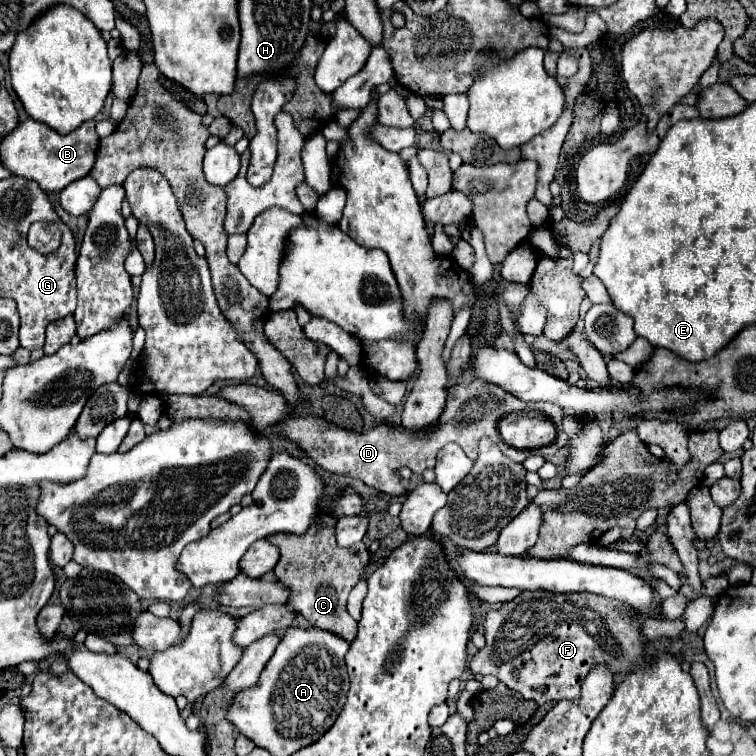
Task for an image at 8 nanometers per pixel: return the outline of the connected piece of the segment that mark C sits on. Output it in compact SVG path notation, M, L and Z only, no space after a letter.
M312 524L310 530L302 536L296 534L274 534L270 538L280 550L280 559L274 568L276 582L284 584L290 590L288 606L300 612L312 626L334 632L346 642L356 638L356 620L346 612L348 592L358 584L362 566L368 564L368 548L364 542L350 548L340 548L336 544L334 528L316 530Z

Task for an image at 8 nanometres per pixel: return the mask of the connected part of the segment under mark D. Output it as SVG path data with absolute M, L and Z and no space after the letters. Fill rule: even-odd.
M472 380L470 384L456 384L456 386L446 388L446 404L444 404L440 418L424 430L408 430L402 424L380 422L378 426L374 426L368 432L354 432L354 430L346 430L338 424L332 424L332 420L328 420L324 416L306 416L306 418L288 416L286 424L278 426L278 432L284 438L296 442L308 456L312 456L316 460L318 466L326 468L328 472L362 480L364 484L376 488L378 492L398 496L398 494L404 494L404 488L400 484L390 484L390 472L396 472L402 466L408 466L414 474L422 474L426 468L434 468L438 450L444 448L448 442L460 444L470 460L478 458L478 454L476 454L478 444L484 436L488 436L492 442L496 442L502 448L502 452L516 462L522 462L524 458L528 458L530 452L540 452L540 456L554 454L556 450L560 450L568 444L568 436L560 428L562 416L564 416L564 410L560 410L560 406L554 406L550 402L539 402L528 406L492 384L486 384L482 380ZM527 409L544 412L556 424L558 438L552 444L548 444L544 448L536 448L536 450L518 450L518 448L512 448L500 440L500 434L496 432L496 424L500 422L500 416L504 416L504 412L520 412L520 410Z

